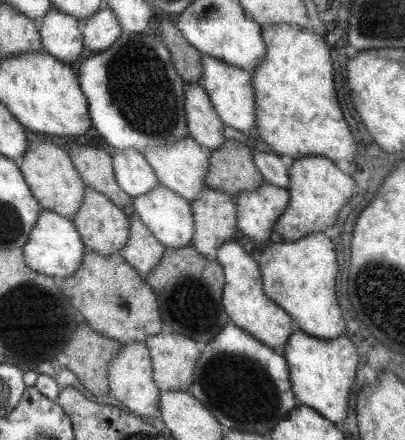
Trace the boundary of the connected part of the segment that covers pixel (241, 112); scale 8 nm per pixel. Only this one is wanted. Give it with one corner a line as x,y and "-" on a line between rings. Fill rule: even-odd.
203,55
201,65
203,67
203,77
201,77
199,84
207,91
213,109
216,110
220,120
225,126
233,127
233,129
249,135
250,139
255,137
256,106
251,71
230,66
208,55

